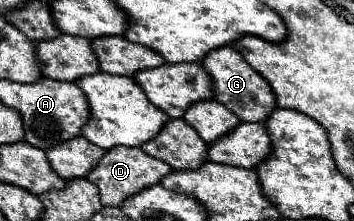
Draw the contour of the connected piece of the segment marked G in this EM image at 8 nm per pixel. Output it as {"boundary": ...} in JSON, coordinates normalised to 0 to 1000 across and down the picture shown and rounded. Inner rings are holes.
{"boundary":[[[624,208],[590,235],[590,253],[579,253],[579,271],[568,281],[573,317],[596,344],[602,389],[602,443],[613,462],[624,462],[630,480],[641,480],[664,525],[675,525],[675,543],[698,543],[698,552],[743,552],[777,489],[777,434],[766,416],[766,389],[754,380],[749,353],[737,353],[698,281],[692,262],[664,235],[653,208]]]}

